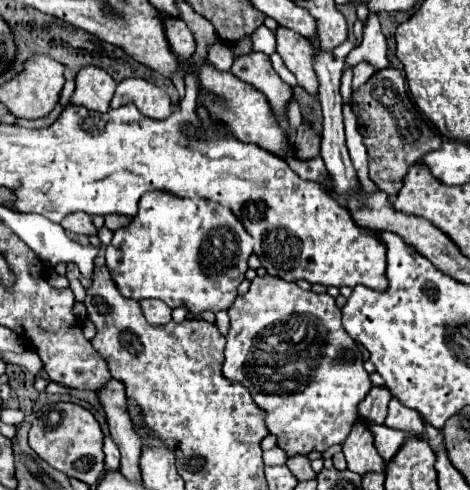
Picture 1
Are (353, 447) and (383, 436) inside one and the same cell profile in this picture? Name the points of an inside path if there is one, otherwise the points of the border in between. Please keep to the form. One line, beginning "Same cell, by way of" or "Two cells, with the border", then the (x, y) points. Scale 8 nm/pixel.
Two cells, with the border (366, 422), (368, 430), (372, 433), (374, 444), (376, 450), (378, 451), (378, 454), (382, 456), (382, 458), (384, 458), (384, 460), (387, 463)

